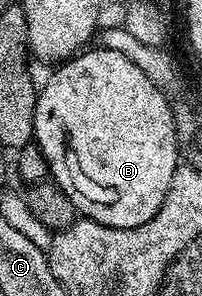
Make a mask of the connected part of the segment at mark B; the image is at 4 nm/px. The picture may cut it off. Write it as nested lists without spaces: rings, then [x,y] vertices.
[[[100,48],[88,50],[86,49],[70,59],[62,61],[54,69],[58,70],[46,80],[45,86],[43,82],[35,104],[33,141],[37,143],[47,160],[52,181],[56,182],[57,187],[69,197],[74,211],[78,215],[90,218],[111,228],[135,228],[139,224],[147,224],[147,220],[151,220],[151,216],[155,216],[155,212],[159,212],[159,208],[167,196],[171,176],[177,171],[179,165],[175,124],[173,123],[173,107],[165,91],[160,86],[151,84],[151,80],[147,80],[147,76],[143,76],[143,71],[136,64],[131,64],[131,60],[127,60],[127,56],[123,56],[123,52],[111,52]]]

